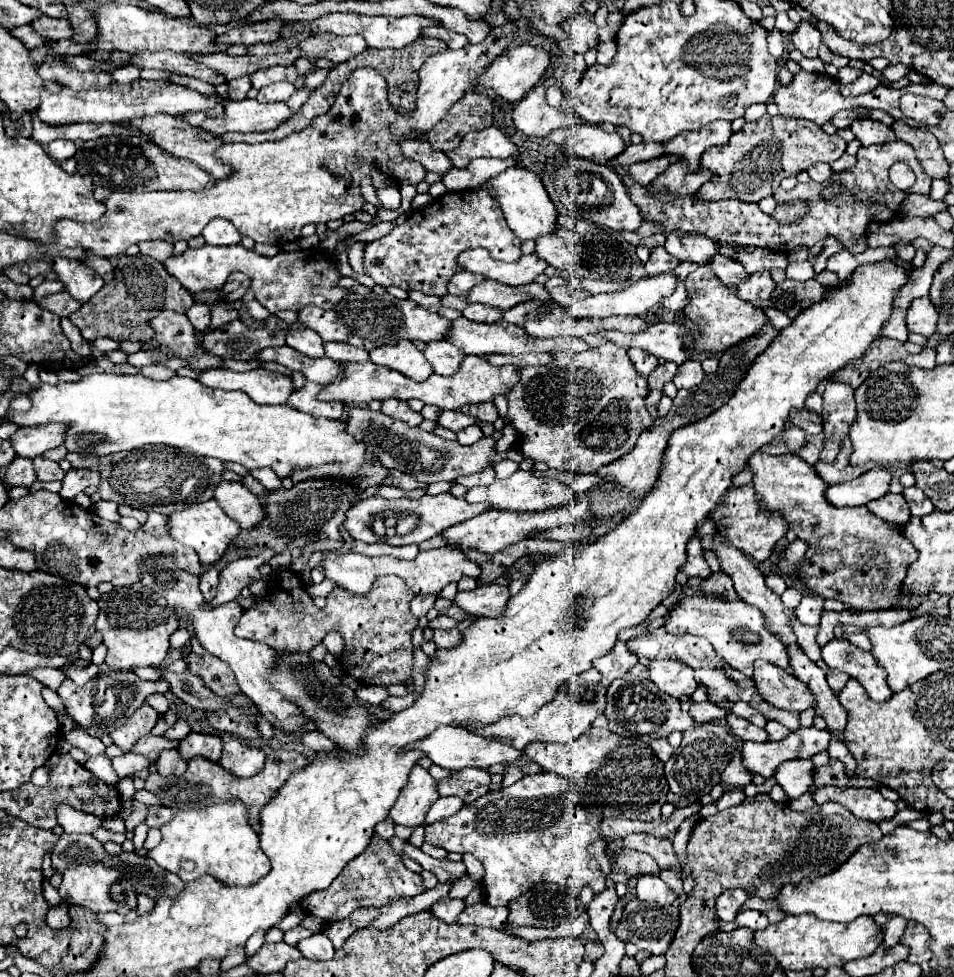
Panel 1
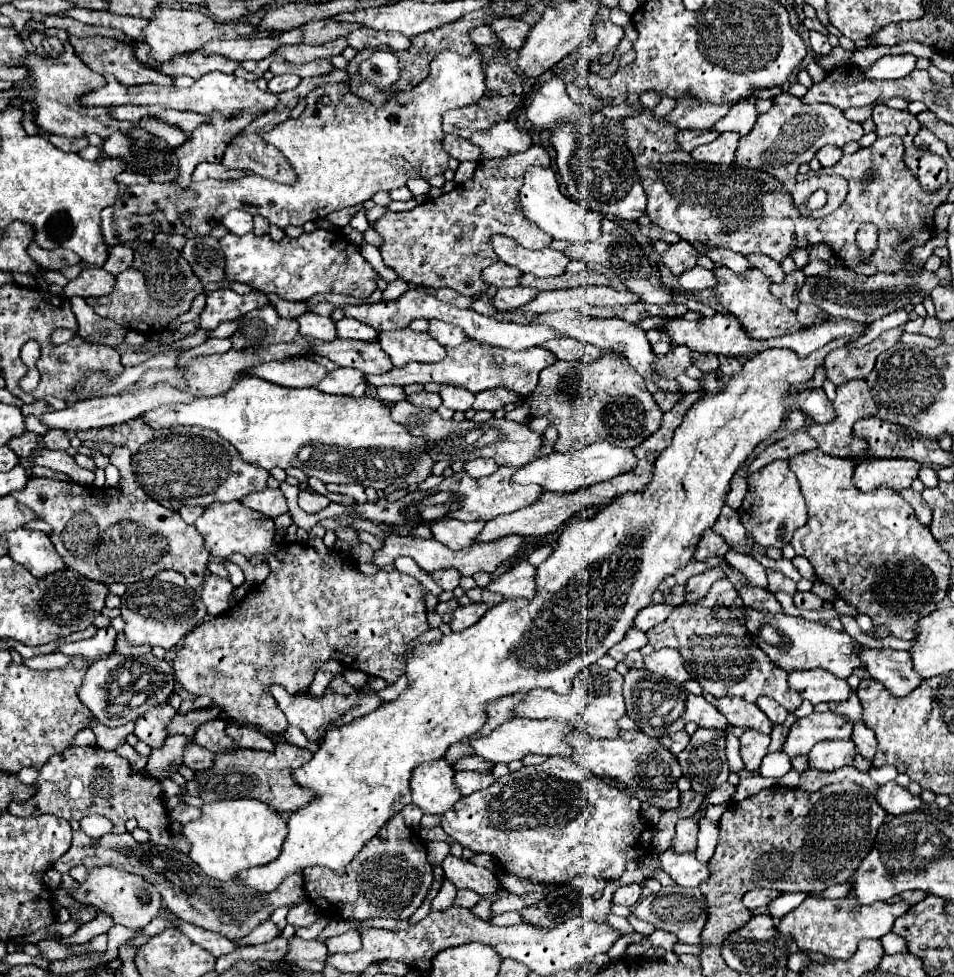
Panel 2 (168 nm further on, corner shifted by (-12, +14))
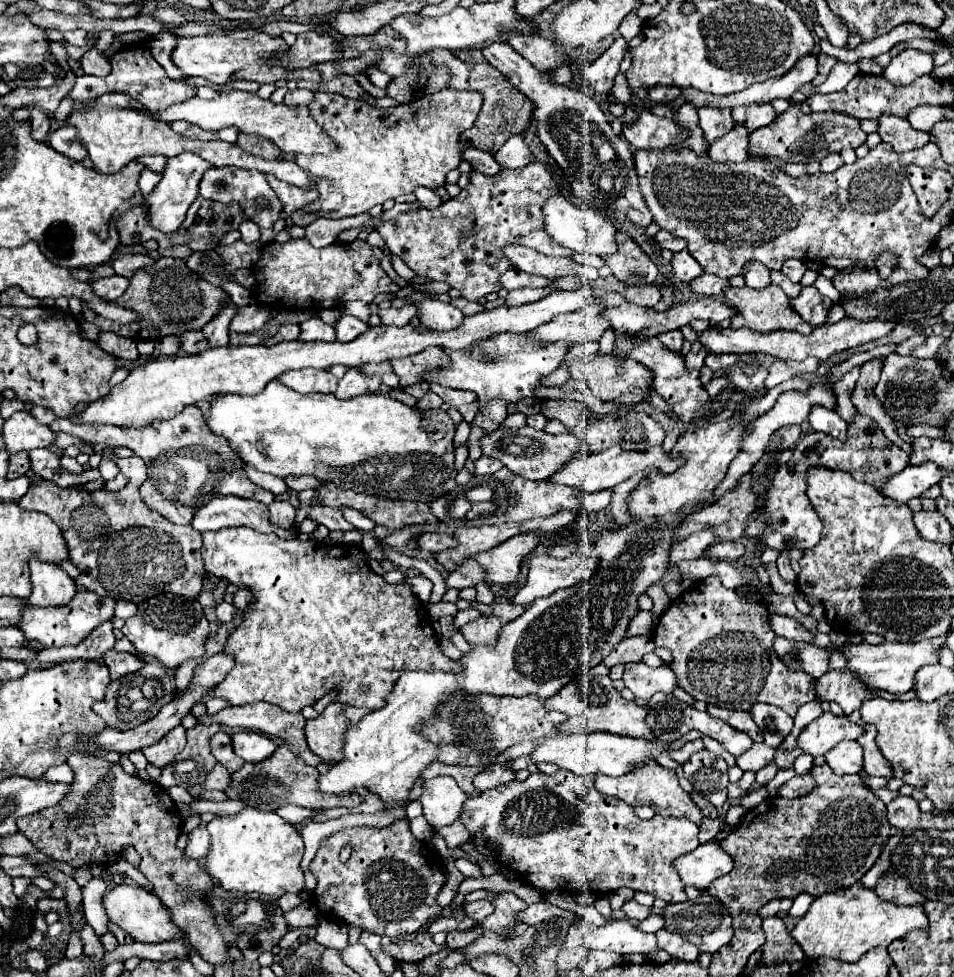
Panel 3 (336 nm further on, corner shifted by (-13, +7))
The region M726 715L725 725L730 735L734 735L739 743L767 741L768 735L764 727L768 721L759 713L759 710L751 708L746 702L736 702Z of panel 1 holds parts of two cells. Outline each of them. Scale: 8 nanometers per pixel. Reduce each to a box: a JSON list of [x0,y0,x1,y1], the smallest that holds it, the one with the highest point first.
[[730,702,767,728],[724,711,768,743]]

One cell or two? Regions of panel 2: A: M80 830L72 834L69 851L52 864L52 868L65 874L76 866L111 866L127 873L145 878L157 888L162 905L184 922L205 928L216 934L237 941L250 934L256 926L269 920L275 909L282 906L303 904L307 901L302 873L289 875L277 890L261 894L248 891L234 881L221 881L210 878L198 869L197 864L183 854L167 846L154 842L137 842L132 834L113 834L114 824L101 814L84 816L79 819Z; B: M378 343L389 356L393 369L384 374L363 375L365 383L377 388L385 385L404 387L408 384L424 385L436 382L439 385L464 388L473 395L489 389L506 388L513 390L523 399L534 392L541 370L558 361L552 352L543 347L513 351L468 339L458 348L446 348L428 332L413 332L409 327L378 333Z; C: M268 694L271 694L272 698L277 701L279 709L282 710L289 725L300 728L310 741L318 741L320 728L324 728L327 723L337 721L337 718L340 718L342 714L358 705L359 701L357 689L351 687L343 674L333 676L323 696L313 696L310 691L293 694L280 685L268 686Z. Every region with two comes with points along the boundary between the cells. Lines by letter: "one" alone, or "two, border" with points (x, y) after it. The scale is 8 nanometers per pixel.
A: two, border (80, 830), (95, 839), (107, 832), (110, 833)
B: two, border (447, 348), (445, 355), (439, 361), (430, 363), (409, 361), (400, 367), (393, 367)
C: one

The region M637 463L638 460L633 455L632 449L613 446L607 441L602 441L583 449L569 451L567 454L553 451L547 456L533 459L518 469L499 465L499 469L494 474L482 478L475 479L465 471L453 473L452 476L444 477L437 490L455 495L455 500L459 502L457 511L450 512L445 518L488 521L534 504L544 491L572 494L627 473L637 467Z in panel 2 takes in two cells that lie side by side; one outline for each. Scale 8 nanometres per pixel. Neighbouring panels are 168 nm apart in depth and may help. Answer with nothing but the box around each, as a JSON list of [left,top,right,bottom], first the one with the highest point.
[[511,441,638,494],[438,465,544,521]]

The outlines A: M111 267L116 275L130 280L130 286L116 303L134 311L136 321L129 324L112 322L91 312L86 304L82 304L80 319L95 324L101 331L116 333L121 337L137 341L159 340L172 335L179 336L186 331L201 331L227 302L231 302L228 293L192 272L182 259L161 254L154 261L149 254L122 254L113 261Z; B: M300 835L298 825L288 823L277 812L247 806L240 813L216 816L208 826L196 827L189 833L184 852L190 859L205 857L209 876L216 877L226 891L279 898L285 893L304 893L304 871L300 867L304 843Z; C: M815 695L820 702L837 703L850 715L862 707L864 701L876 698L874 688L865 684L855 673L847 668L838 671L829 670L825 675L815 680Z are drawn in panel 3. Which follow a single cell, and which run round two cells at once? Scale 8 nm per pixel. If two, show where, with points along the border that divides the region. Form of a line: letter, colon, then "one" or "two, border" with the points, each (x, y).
A: two, border (155, 261), (140, 268), (128, 279)
B: two, border (206, 826), (210, 847), (205, 856)
C: one

